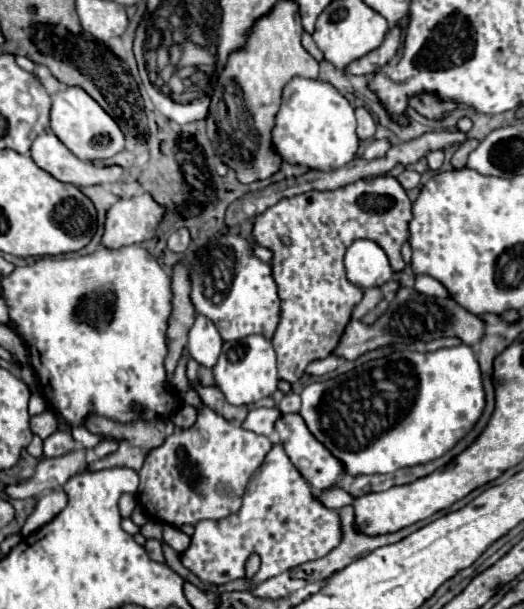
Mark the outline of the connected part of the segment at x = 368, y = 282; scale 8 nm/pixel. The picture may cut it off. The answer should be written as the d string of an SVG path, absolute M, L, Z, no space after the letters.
M356 240L344 256L348 280L360 288L382 286L394 278L386 252L374 240Z

